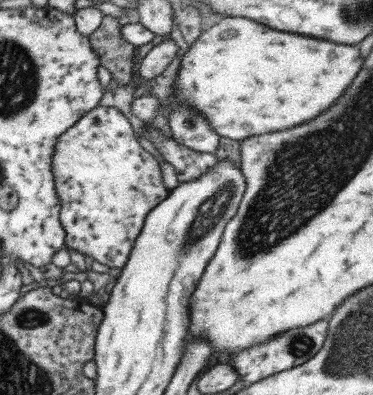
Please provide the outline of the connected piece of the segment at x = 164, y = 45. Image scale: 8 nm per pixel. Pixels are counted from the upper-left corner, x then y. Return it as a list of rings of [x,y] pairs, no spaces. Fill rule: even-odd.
[[[169,38],[155,42],[155,47],[137,65],[142,78],[152,80],[168,70],[168,66],[176,60],[180,46]]]

